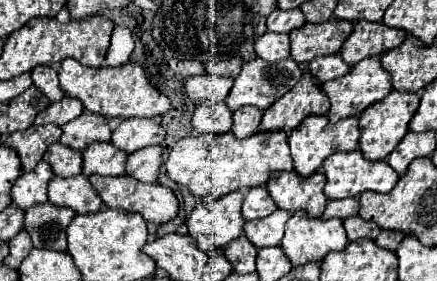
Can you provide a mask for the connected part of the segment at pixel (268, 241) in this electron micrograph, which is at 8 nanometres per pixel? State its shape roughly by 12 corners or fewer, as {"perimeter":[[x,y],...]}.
{"perimeter":[[290,212],[244,224],[244,236],[256,246],[278,246]]}

